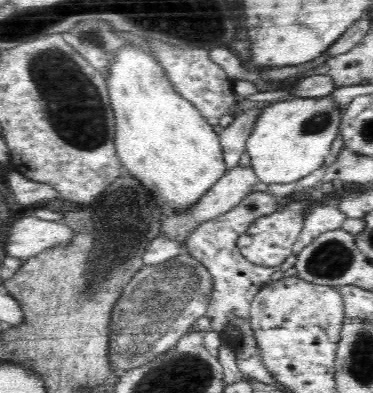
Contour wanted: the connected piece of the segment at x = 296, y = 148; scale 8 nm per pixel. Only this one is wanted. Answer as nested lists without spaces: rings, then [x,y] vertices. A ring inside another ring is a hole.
[[[331,95],[322,98],[290,97],[266,104],[245,145],[258,181],[268,185],[292,183],[322,167],[330,148],[338,143],[342,117],[338,103]]]

